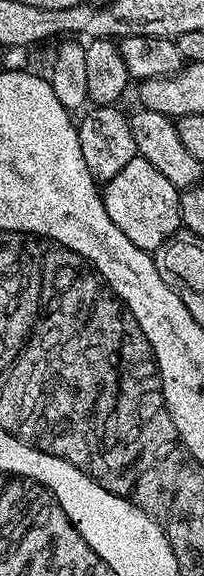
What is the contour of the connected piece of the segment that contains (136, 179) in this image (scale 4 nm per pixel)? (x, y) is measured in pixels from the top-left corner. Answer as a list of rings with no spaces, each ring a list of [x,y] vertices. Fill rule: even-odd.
[[[139,156],[132,158],[130,164],[126,164],[126,168],[111,178],[102,190],[106,212],[110,220],[118,224],[122,236],[126,236],[130,244],[149,252],[155,252],[171,234],[181,229],[180,195],[181,191],[170,184],[150,160]]]

